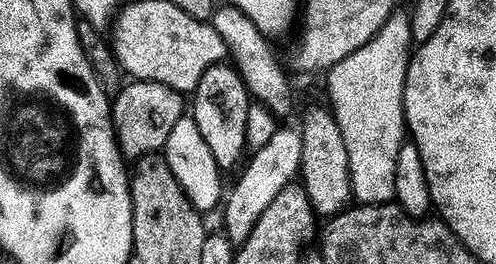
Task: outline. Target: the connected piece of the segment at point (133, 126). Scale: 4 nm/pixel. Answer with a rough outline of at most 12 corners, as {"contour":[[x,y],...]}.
{"contour":[[132,81],[111,100],[125,160],[167,148],[181,92]]}

